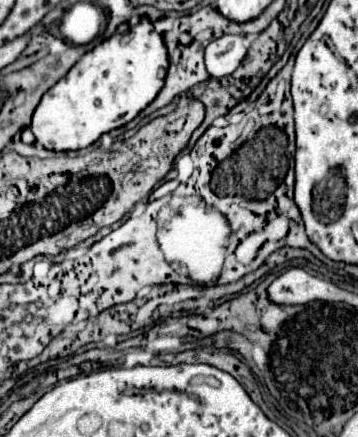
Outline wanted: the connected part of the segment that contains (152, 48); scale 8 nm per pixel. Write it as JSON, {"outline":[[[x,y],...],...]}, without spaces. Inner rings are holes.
{"outline":[[[145,18],[131,32],[115,34],[85,52],[67,76],[43,94],[33,114],[31,132],[47,150],[67,152],[87,148],[103,134],[132,121],[155,100],[163,88],[167,66],[165,44]]]}

